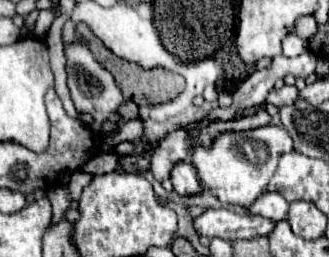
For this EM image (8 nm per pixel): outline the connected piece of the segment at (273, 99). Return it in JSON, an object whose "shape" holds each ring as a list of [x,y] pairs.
{"shape":[[[284,85],[280,89],[272,89],[266,97],[266,103],[272,103],[276,107],[284,107],[284,105],[292,105],[296,99],[298,99],[298,89],[294,85],[292,87]]]}

